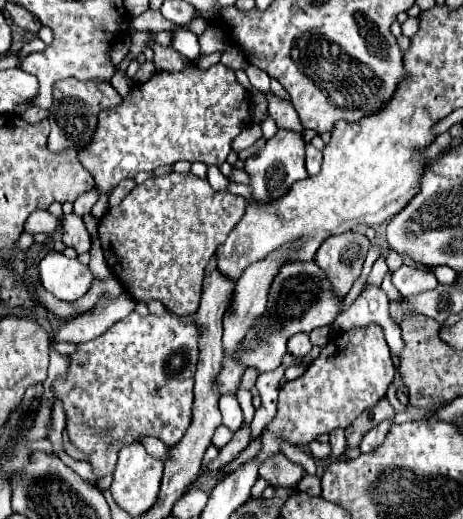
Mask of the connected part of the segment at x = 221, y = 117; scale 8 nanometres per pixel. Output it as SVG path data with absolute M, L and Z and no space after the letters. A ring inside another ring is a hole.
M189 64L181 72L155 72L151 80L133 86L119 106L99 112L99 122L91 142L77 152L77 158L91 172L99 194L111 194L121 180L133 178L139 172L151 172L163 164L175 164L179 160L199 160L221 166L229 156L233 138L245 128L245 124L251 124L249 106L249 92L235 80L233 70L223 64L215 64L207 70Z

